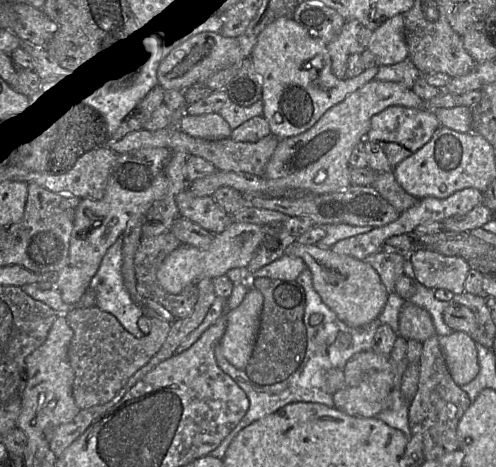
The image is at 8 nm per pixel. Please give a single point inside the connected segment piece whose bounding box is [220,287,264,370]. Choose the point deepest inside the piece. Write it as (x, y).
(237, 344)

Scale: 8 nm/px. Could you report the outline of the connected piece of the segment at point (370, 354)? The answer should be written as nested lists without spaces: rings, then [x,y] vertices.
[[[373,350],[355,354],[343,368],[345,380],[341,389],[333,394],[334,407],[355,417],[374,418],[390,406],[390,393],[394,371],[390,356],[376,354]]]

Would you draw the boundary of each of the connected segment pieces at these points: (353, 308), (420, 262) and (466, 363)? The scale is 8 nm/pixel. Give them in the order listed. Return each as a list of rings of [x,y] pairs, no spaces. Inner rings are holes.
[[[295,241],[286,250],[286,254],[301,258],[312,273],[316,292],[338,318],[346,325],[359,328],[376,320],[382,312],[388,291],[383,285],[377,271],[362,260],[352,256],[322,249],[318,245],[304,245]]]
[[[418,250],[408,258],[412,262],[415,280],[427,288],[446,289],[455,294],[465,292],[465,280],[471,270],[469,263],[462,257],[444,255],[435,250]]]
[[[464,332],[438,336],[448,370],[458,386],[470,383],[479,373],[476,342]]]

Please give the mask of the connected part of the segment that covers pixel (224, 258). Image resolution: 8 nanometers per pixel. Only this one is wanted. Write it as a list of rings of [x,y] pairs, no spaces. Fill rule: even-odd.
[[[232,221],[223,232],[214,235],[207,249],[181,244],[173,250],[158,268],[157,280],[165,291],[180,294],[187,286],[197,285],[203,278],[213,279],[225,275],[232,268],[247,267],[264,236],[262,225]]]

